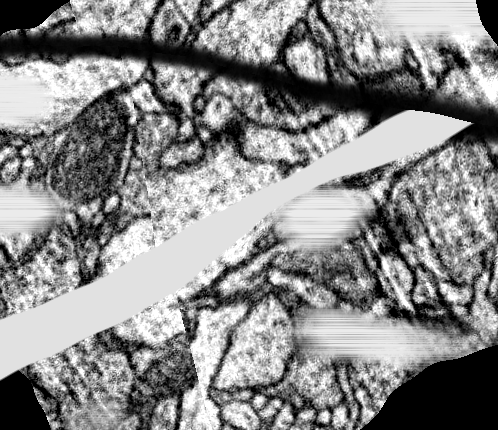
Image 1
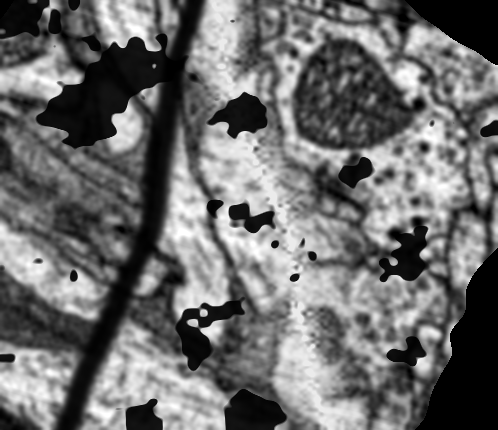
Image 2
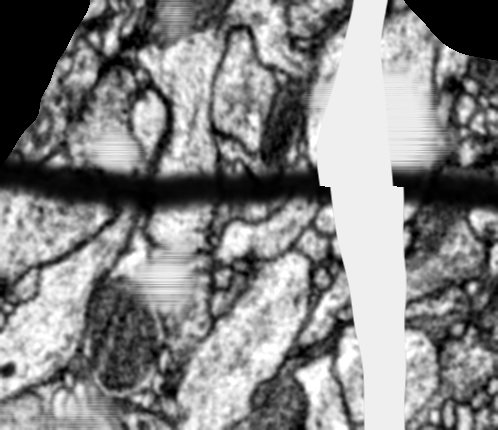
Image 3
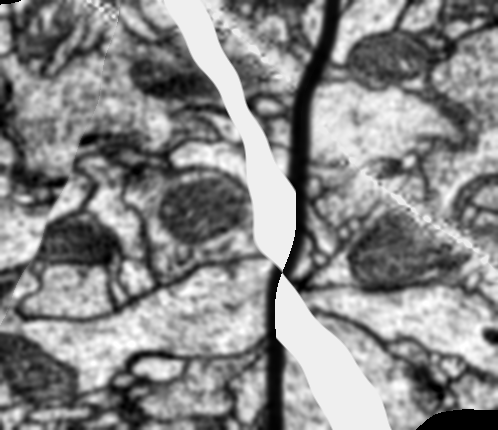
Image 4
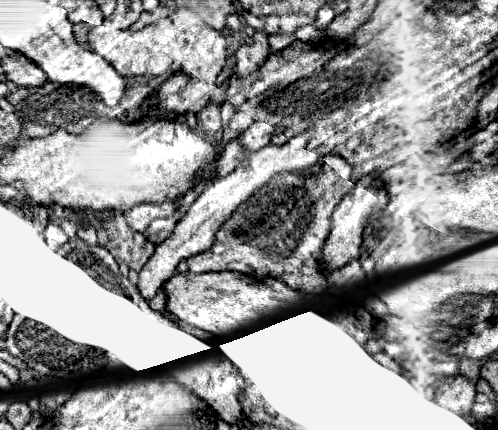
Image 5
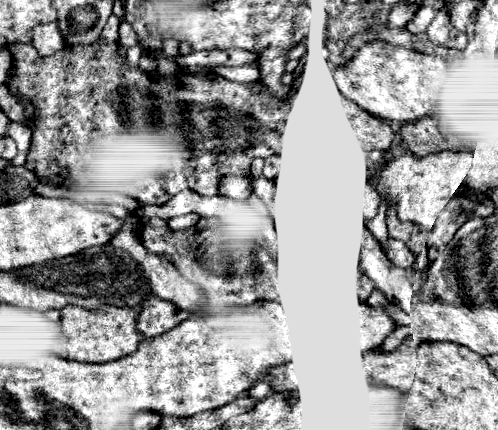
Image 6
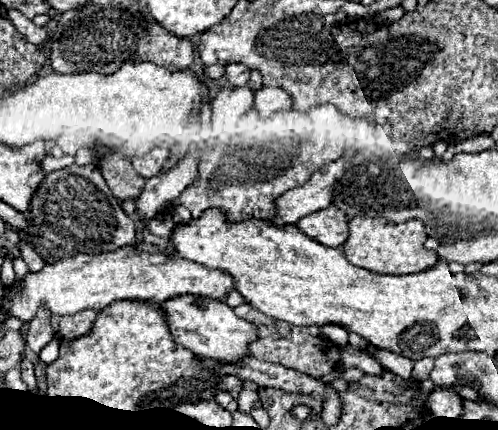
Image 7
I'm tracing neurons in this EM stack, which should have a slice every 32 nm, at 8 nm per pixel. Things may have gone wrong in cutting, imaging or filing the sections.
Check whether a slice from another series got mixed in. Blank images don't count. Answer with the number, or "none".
2

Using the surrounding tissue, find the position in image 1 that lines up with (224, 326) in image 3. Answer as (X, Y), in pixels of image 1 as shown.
(161, 181)

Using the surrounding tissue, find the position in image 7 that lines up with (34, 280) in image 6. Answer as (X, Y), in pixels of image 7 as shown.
(476, 229)

